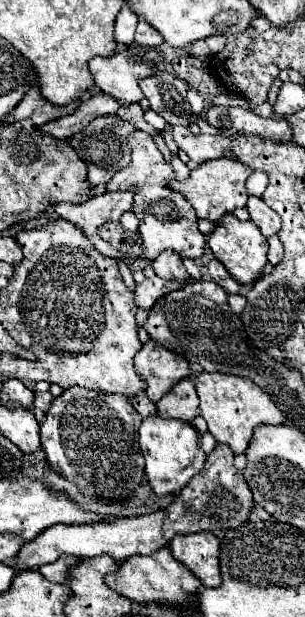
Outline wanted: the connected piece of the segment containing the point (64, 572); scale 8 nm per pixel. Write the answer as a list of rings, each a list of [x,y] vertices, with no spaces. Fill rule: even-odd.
[[[60,556],[56,562],[40,566],[38,572],[40,572],[42,576],[46,576],[50,582],[60,582],[60,584],[64,584],[66,578],[68,578],[68,566],[70,566],[70,564],[76,564],[76,562],[78,562],[78,560],[74,560],[72,556]]]

